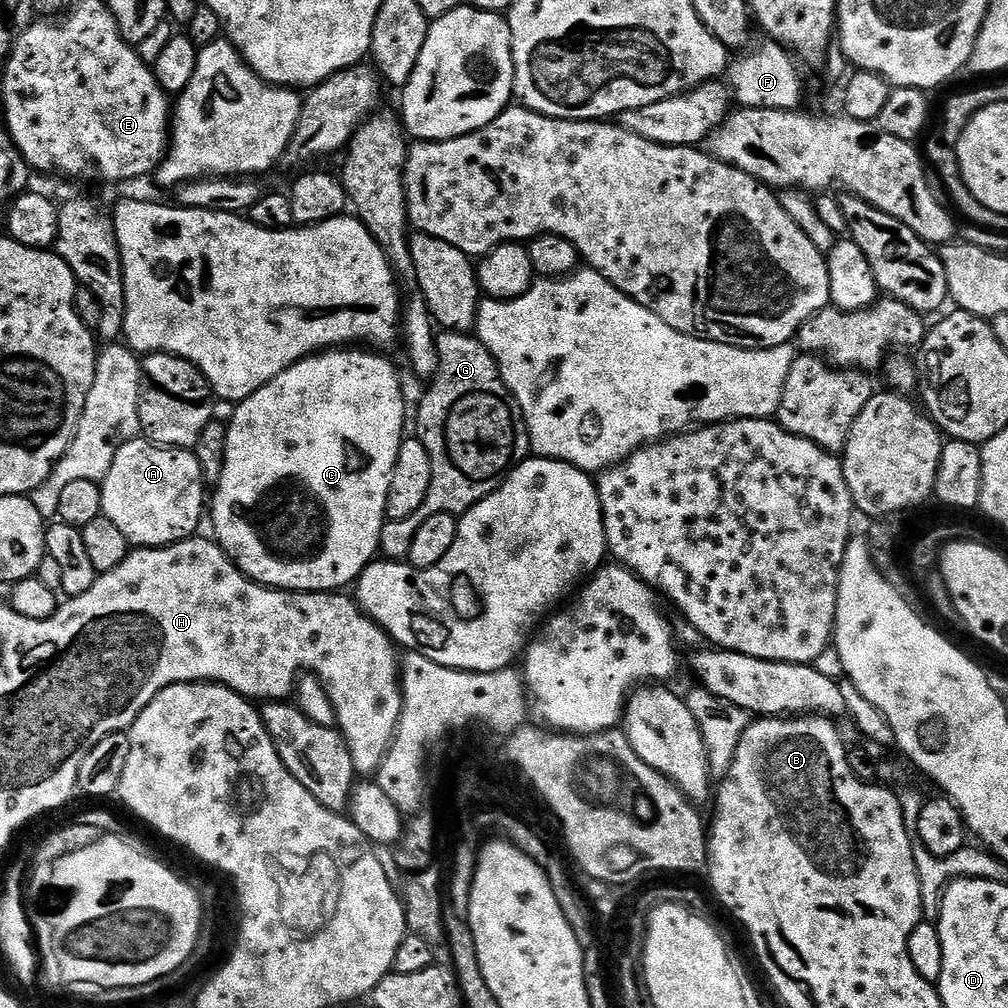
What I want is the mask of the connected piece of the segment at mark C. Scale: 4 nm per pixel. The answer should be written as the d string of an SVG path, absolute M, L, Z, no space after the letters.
M341 346L335 350L325 350L308 356L305 360L298 361L297 364L292 364L282 374L278 374L270 382L266 382L254 394L250 394L244 400L239 401L236 406L234 418L229 422L228 433L226 434L226 458L222 466L222 474L220 480L215 484L213 494L210 496L210 520L212 516L212 528L214 539L219 544L220 549L228 555L228 557L239 566L241 572L245 572L252 580L256 580L259 584L264 584L267 588L273 590L283 590L285 592L335 592L344 590L353 582L360 579L360 575L364 569L372 563L374 557L380 551L380 535L382 534L382 526L385 522L384 511L386 510L386 494L390 490L390 478L394 474L394 462L398 462L398 450L400 443L405 440L406 432L404 432L404 415L409 415L410 408L404 405L404 388L400 385L400 376L396 373L396 368L387 360L387 355L381 354L376 350L365 350L360 346Z

